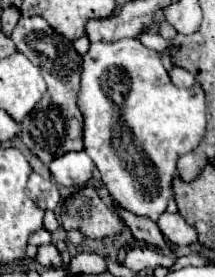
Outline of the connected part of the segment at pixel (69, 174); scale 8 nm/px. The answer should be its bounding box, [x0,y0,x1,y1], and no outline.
[50,151,94,187]

